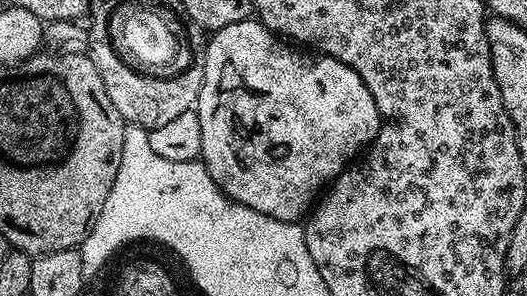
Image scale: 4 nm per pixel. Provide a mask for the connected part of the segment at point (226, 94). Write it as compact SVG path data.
M245 19L235 22L232 26L222 27L220 30L213 32L206 41L204 78L202 79L200 94L194 106L198 119L202 123L202 151L200 152L200 157L208 168L210 179L214 179L217 187L230 200L250 207L262 215L270 215L279 221L299 222L301 220L299 217L302 216L301 218L303 218L313 208L317 198L321 196L322 190L325 188L323 185L327 181L334 180L343 171L344 164L360 148L363 150L365 147L371 146L372 142L376 140L377 133L382 128L382 118L378 107L374 103L374 95L370 95L366 83L362 83L360 76L349 65L338 60L337 57L315 56L311 57L308 51L301 51L299 48L285 43L277 34L267 29L266 26L261 25L259 20L256 19Z

